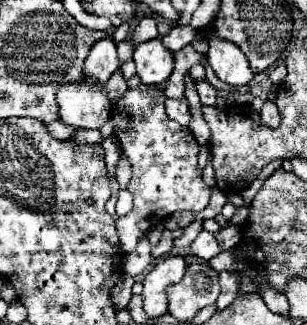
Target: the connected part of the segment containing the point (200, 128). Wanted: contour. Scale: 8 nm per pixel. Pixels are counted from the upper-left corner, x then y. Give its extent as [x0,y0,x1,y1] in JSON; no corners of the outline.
[185,75,211,145]

